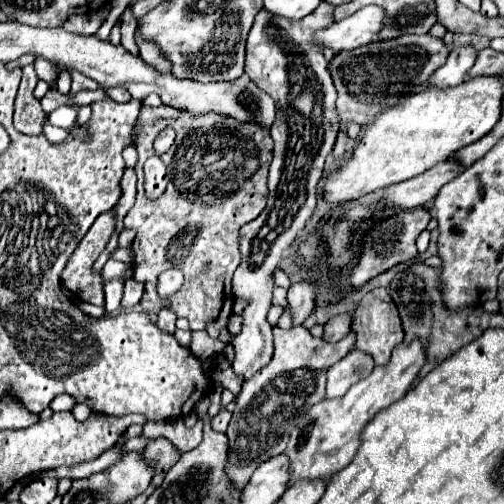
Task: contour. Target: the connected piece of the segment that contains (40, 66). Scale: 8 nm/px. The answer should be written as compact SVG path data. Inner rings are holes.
M41 57L35 59L35 71L37 71L37 77L43 79L43 81L47 81L49 85L51 85L53 79L57 79L57 75L59 75L59 69L53 67L47 59L41 59Z

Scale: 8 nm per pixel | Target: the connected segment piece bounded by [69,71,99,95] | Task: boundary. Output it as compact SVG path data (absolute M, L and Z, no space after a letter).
M71 71L71 75L73 75L73 85L71 85L69 95L75 95L75 93L79 93L79 91L83 91L83 89L99 89L99 85L95 83L95 79L85 77L83 73Z

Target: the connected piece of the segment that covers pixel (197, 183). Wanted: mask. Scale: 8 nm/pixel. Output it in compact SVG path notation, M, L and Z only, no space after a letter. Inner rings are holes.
M161 105L141 109L133 139L139 153L135 165L139 177L137 201L125 215L123 225L137 231L131 249L135 251L133 279L145 287L141 309L159 313L159 309L171 307L177 317L189 321L191 329L203 329L209 337L219 339L219 333L229 327L233 315L231 275L241 261L237 233L241 225L249 223L265 209L267 201L267 171L273 151L269 129L257 123L235 123L235 119L225 119L215 113L187 115L187 111L177 111L177 107ZM157 117L163 121L155 123ZM163 127L171 127L177 133L173 147L159 155L169 171L169 187L161 197L149 201L143 187L143 163L155 155L149 133L155 135ZM237 151L243 151L243 165L235 161ZM203 263L209 263L207 275L201 275ZM177 265L185 275L183 287L173 297L159 299L155 293L157 275L169 267L177 269Z

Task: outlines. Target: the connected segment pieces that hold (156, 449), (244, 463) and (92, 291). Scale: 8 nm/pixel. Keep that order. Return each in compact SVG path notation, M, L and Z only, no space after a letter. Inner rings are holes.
M153 439L147 449L141 453L145 463L151 463L155 475L153 475L153 483L159 485L163 481L163 477L167 475L167 471L177 463L177 459L181 457L181 453L175 449L173 443L169 443L167 439Z
M303 325L291 329L273 327L275 355L259 375L243 383L237 395L237 407L227 429L229 437L229 463L227 473L231 481L243 489L251 479L253 471L267 461L285 451L287 439L299 419L319 401L325 399L327 369L345 357L355 347L355 331L349 331L339 343L327 343L323 337L311 335Z
M105 211L95 219L71 259L63 269L63 287L67 287L75 299L87 301L93 305L103 305L103 283L99 273L91 273L93 261L103 253L111 235L115 233L117 217L111 211Z

